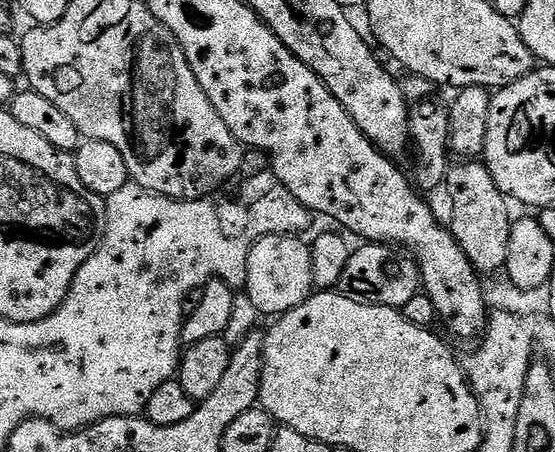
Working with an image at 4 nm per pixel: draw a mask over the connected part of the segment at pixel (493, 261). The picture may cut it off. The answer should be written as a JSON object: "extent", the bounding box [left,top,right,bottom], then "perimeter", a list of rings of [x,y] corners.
{"extent":[446,162,512,273],"perimeter":[[[460,162],[449,167],[446,177],[448,200],[452,203],[452,237],[458,242],[462,254],[477,273],[500,272],[506,262],[506,249],[510,247],[512,220],[508,216],[509,201],[498,190],[488,165],[483,162]]]}

